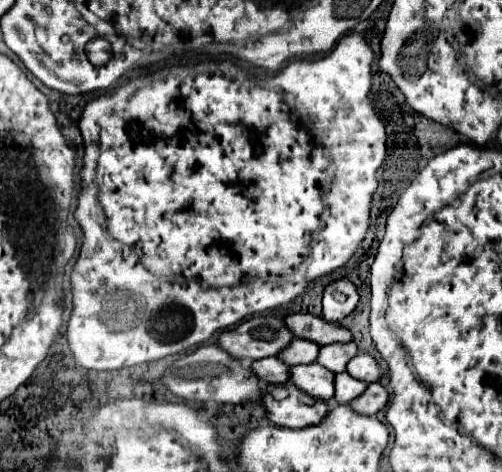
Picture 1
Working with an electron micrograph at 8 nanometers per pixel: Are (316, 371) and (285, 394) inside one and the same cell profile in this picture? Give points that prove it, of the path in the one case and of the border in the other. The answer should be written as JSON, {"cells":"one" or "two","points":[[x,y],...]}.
{"cells":"two","points":[[291,381],[294,385],[296,385],[296,387],[303,389],[306,393],[312,394],[312,397],[317,397],[332,402]]}

